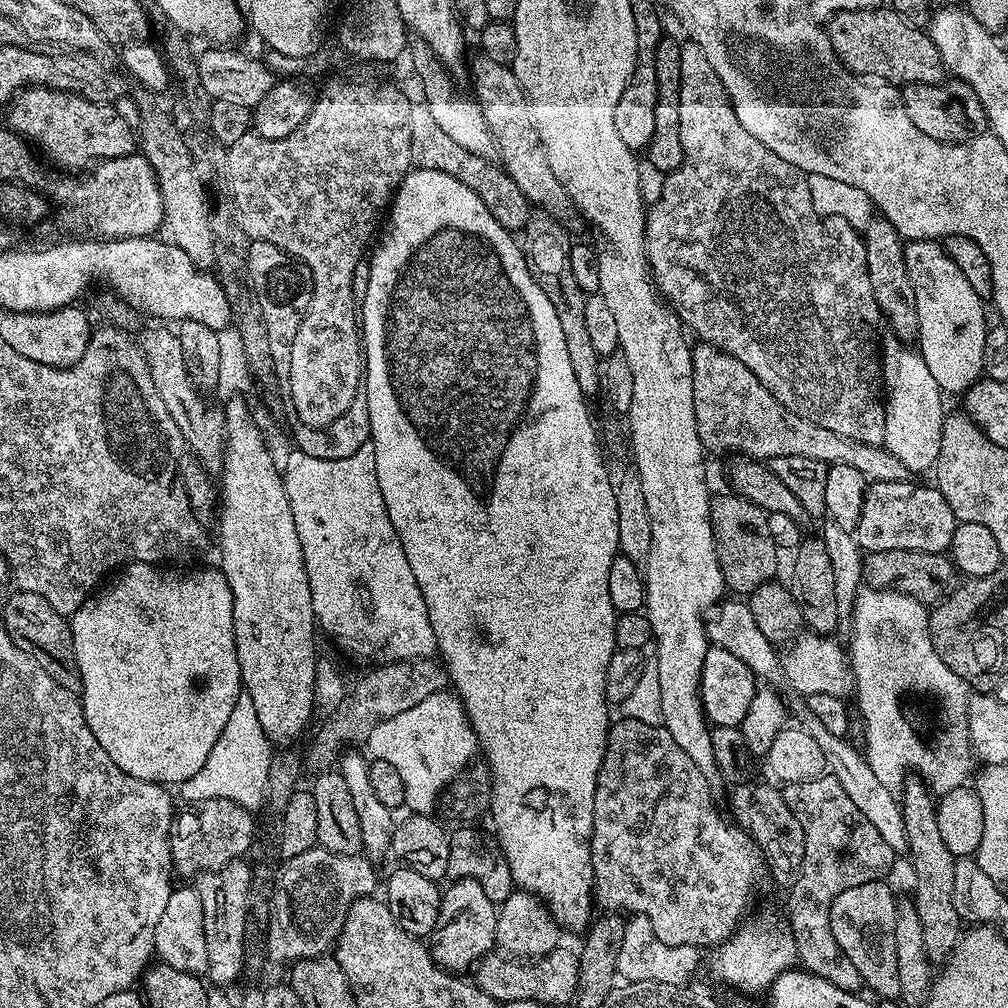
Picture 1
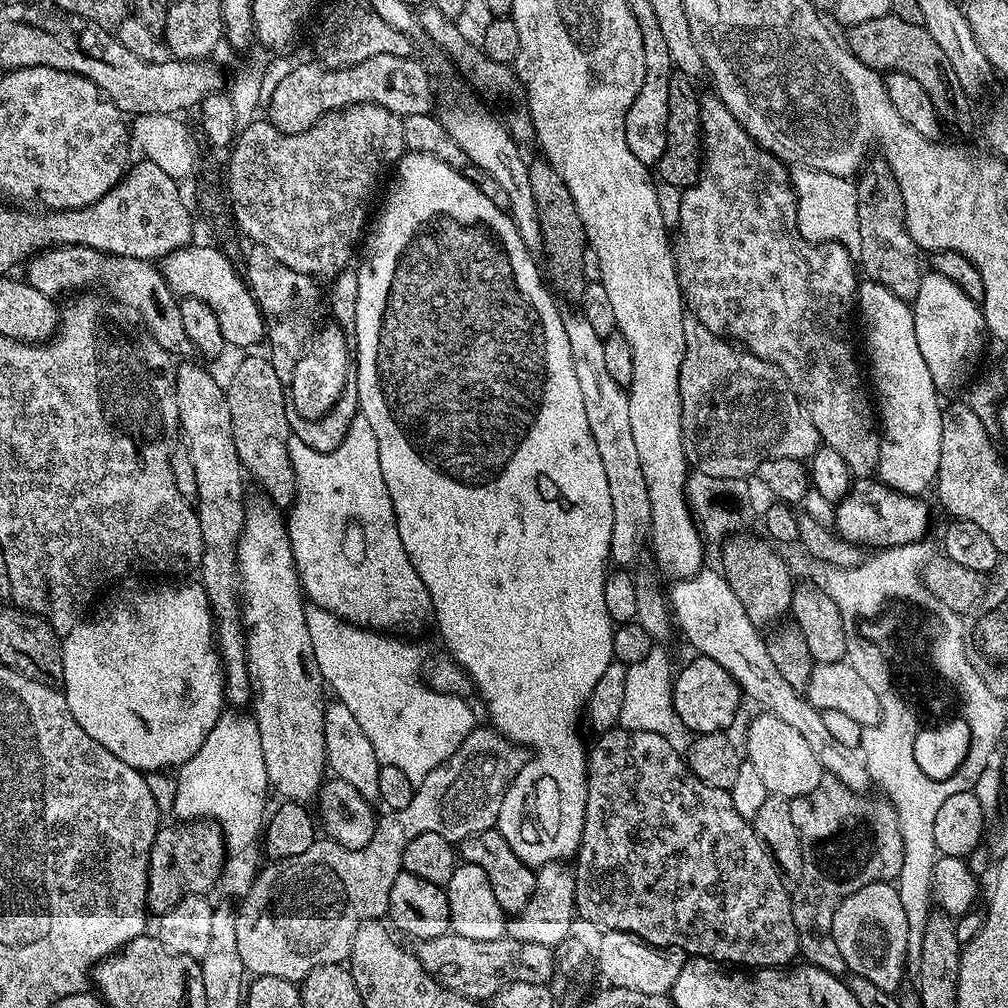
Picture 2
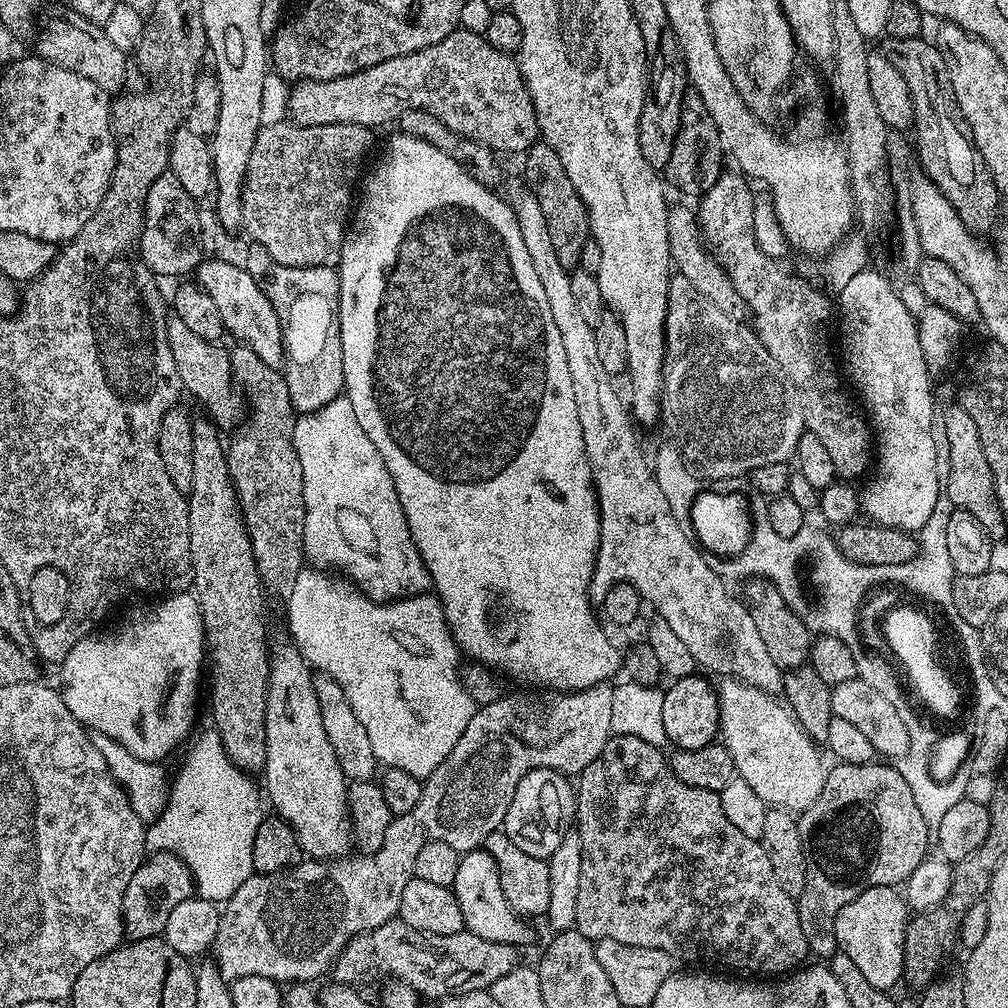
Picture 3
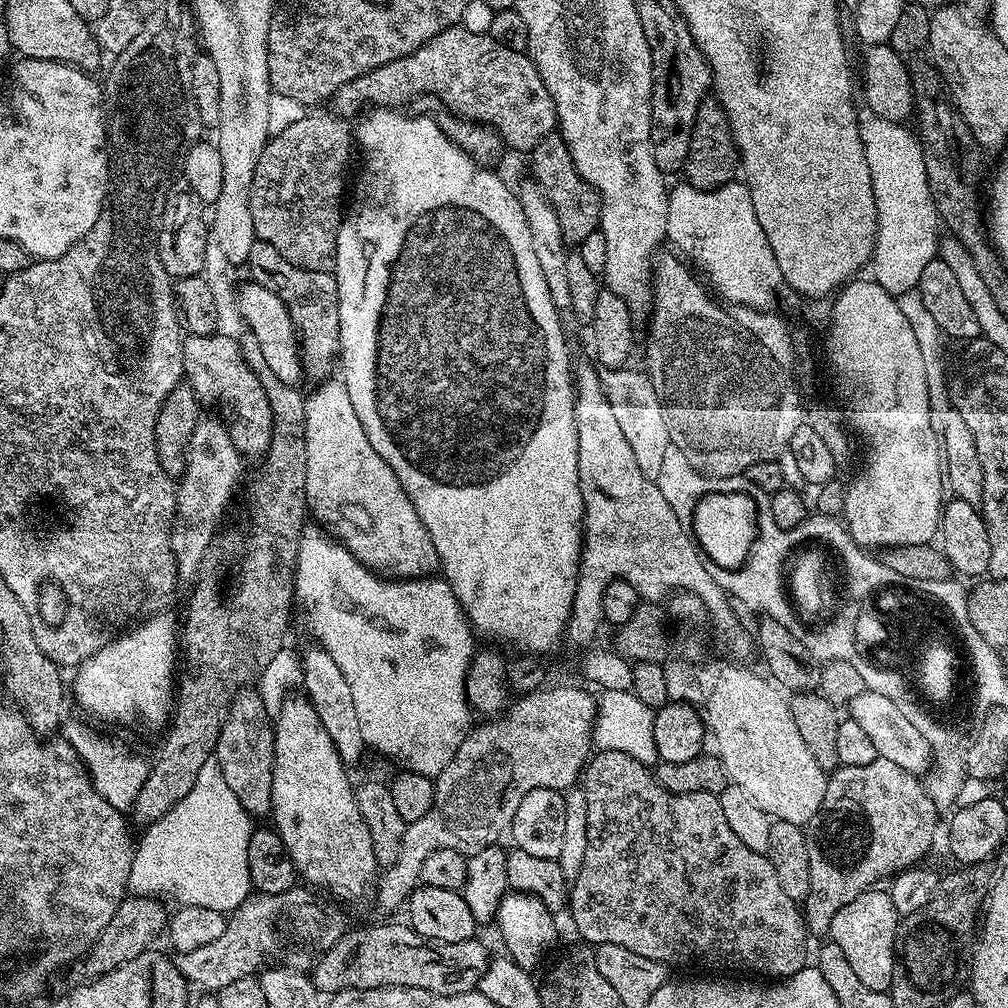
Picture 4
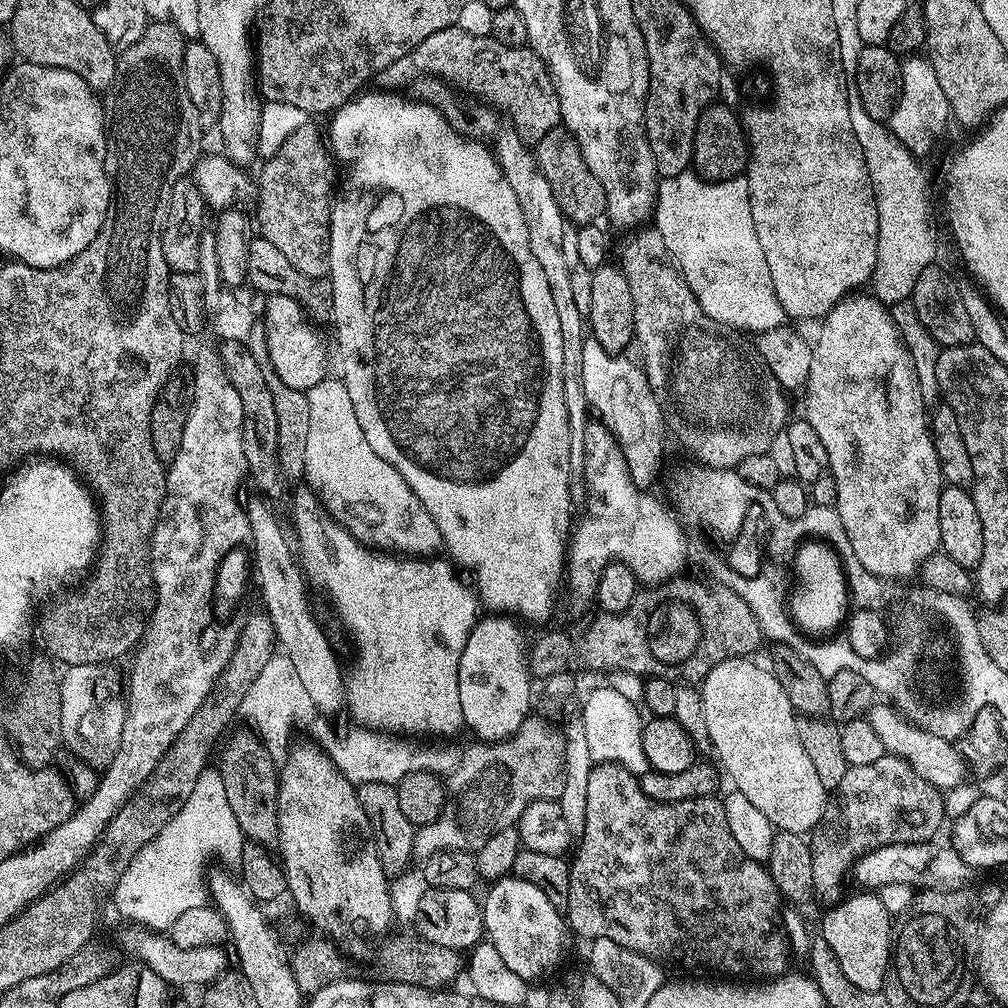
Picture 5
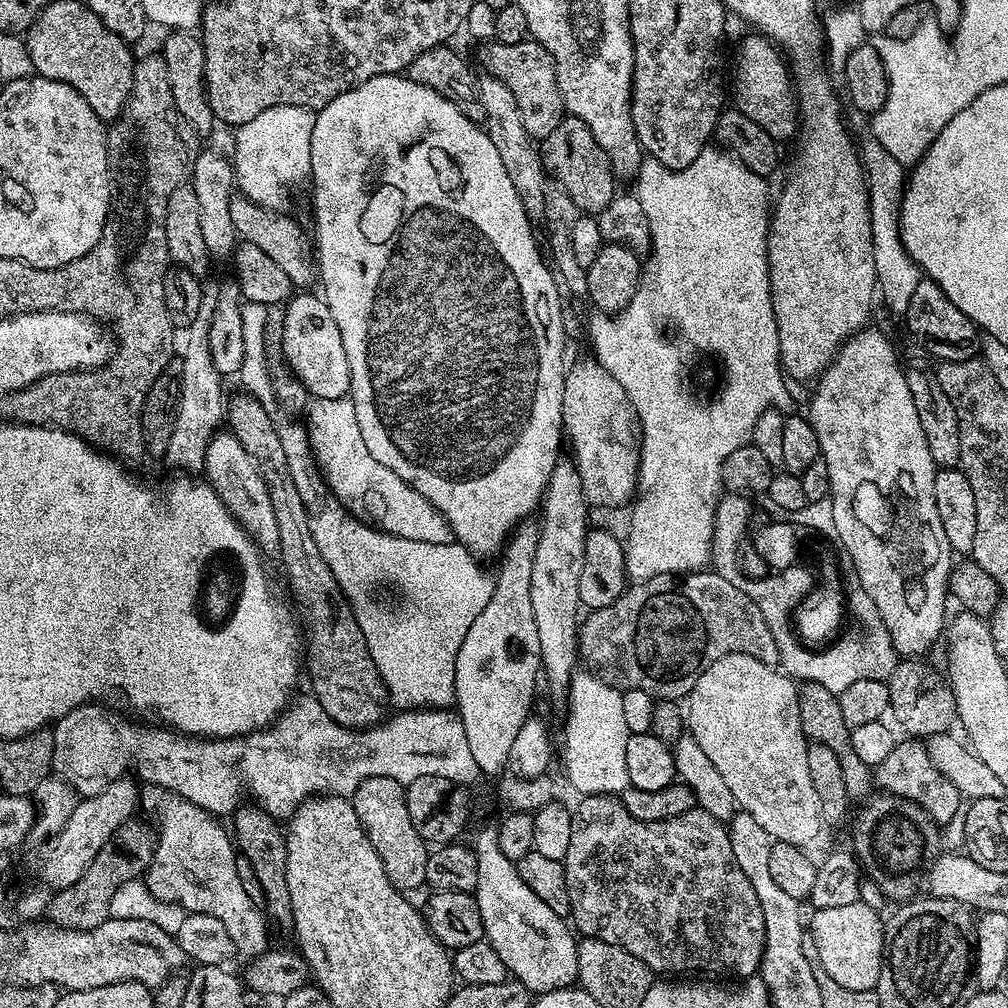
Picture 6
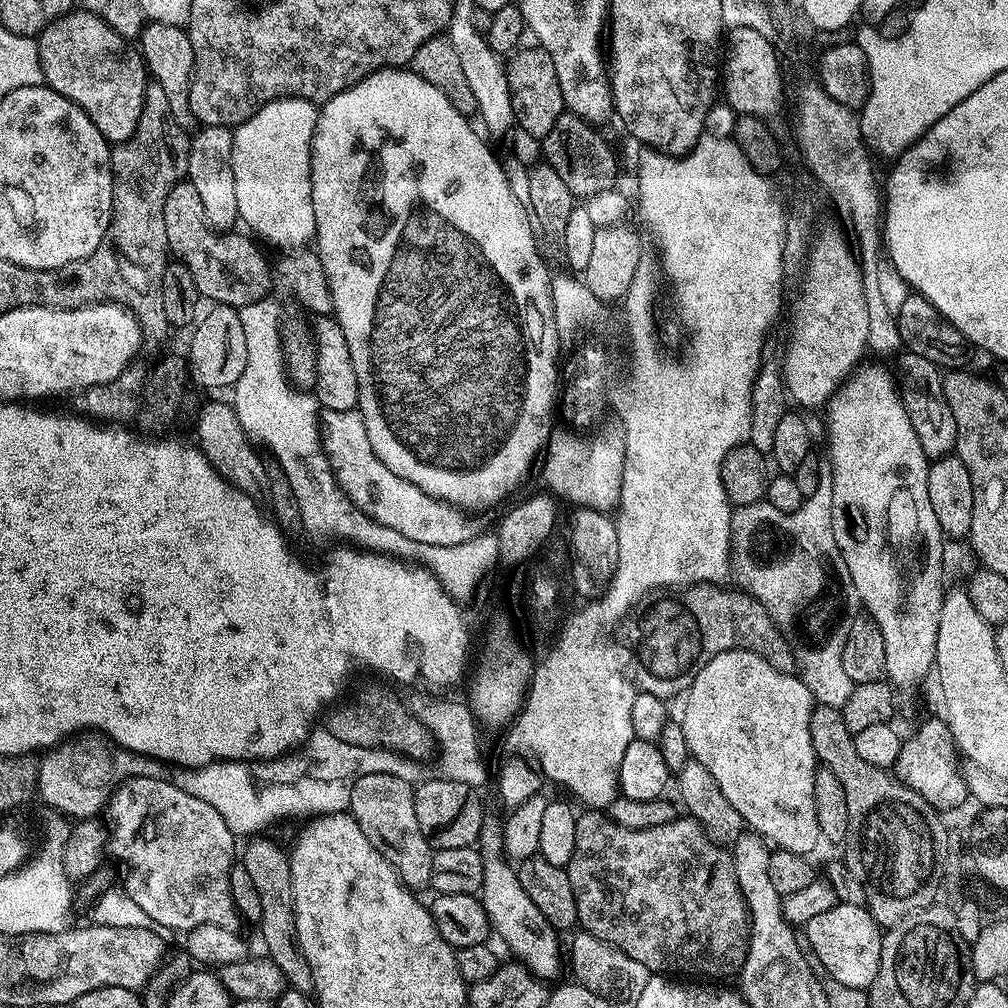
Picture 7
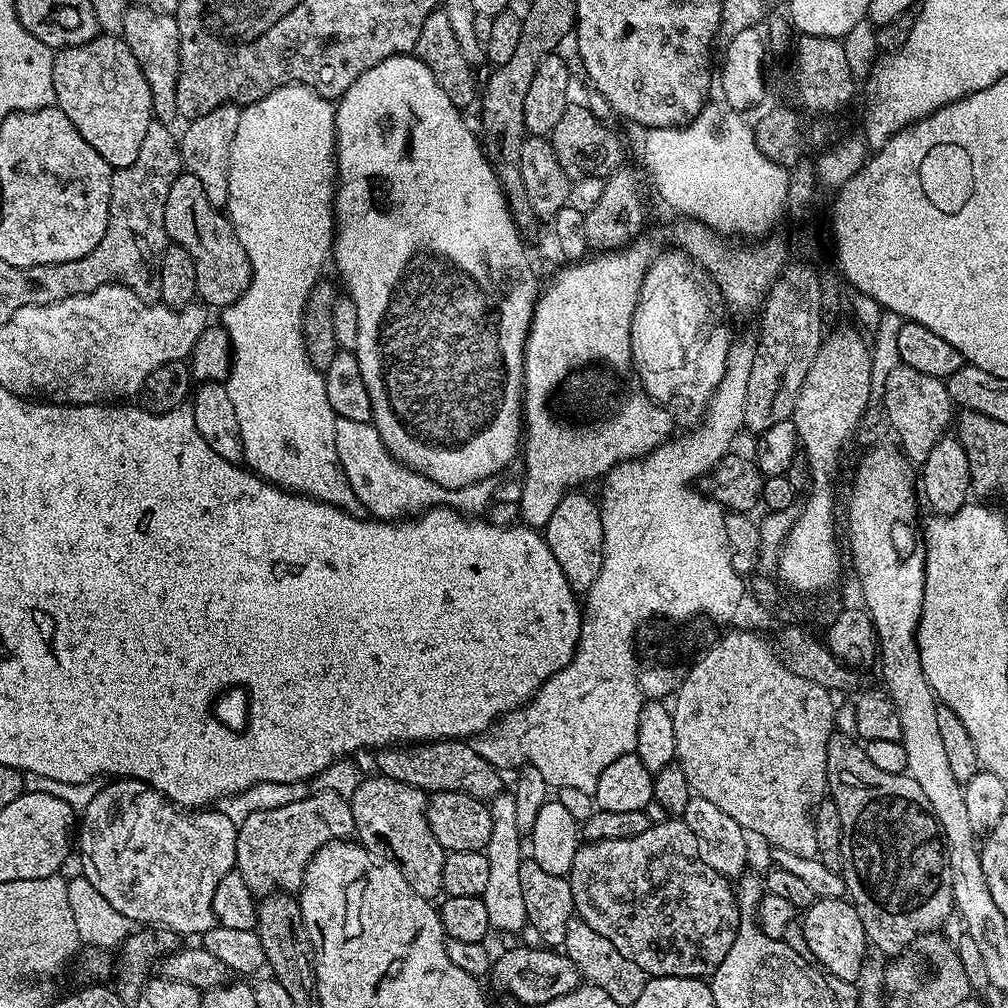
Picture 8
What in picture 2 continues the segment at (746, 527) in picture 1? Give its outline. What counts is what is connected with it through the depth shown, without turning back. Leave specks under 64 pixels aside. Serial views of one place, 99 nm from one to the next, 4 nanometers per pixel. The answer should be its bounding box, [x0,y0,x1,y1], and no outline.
[719,534,792,630]

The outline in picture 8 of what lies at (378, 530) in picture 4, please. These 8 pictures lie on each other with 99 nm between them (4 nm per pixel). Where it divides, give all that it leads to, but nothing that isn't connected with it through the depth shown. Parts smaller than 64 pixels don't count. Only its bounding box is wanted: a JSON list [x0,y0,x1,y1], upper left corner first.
[334,419,497,522]

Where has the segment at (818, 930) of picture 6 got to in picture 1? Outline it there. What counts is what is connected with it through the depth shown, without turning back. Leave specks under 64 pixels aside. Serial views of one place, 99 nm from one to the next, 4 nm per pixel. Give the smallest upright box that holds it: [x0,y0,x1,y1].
[830,880,900,1000]

